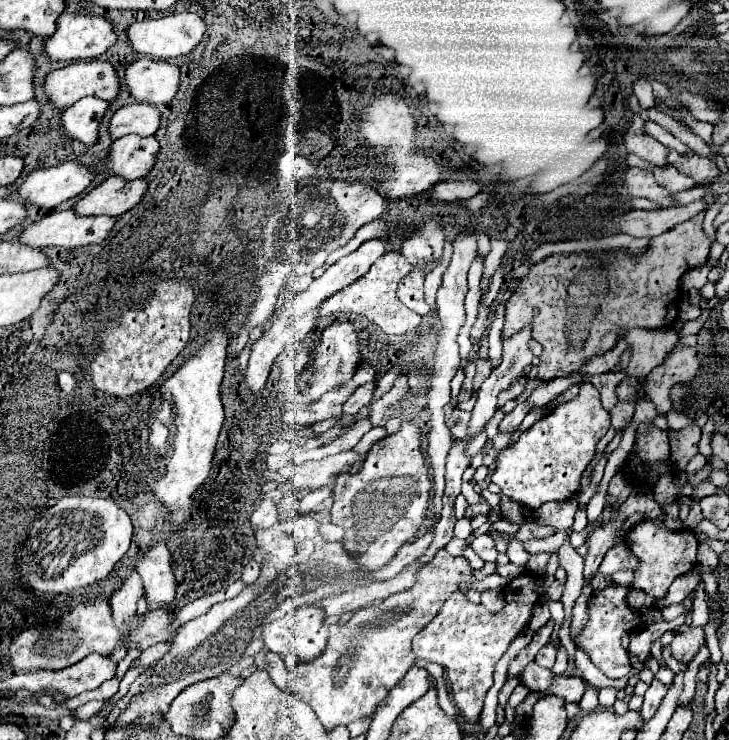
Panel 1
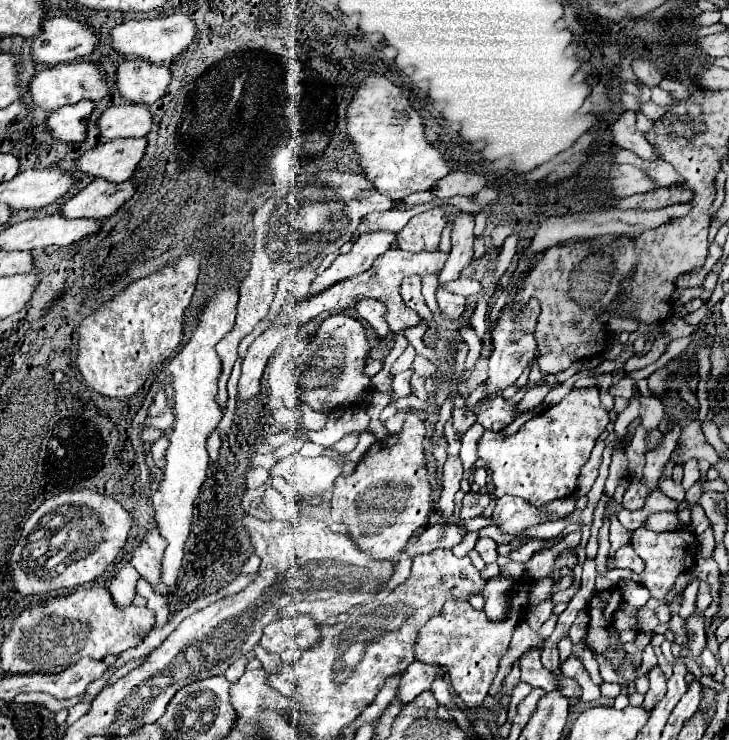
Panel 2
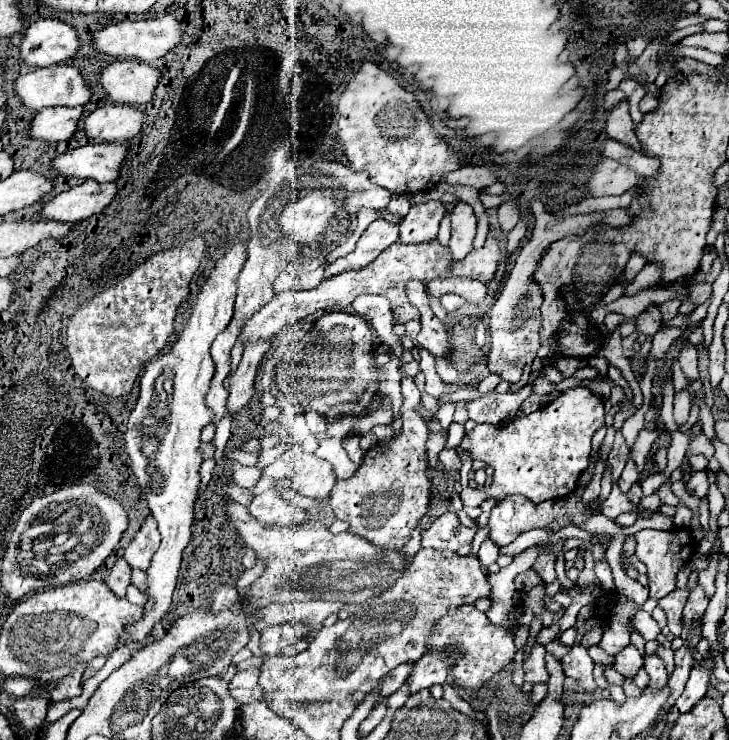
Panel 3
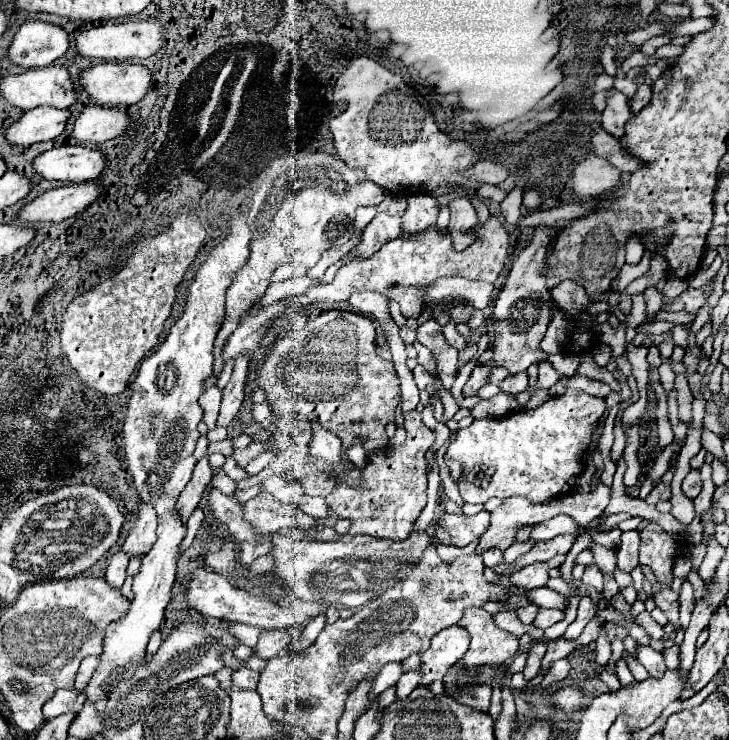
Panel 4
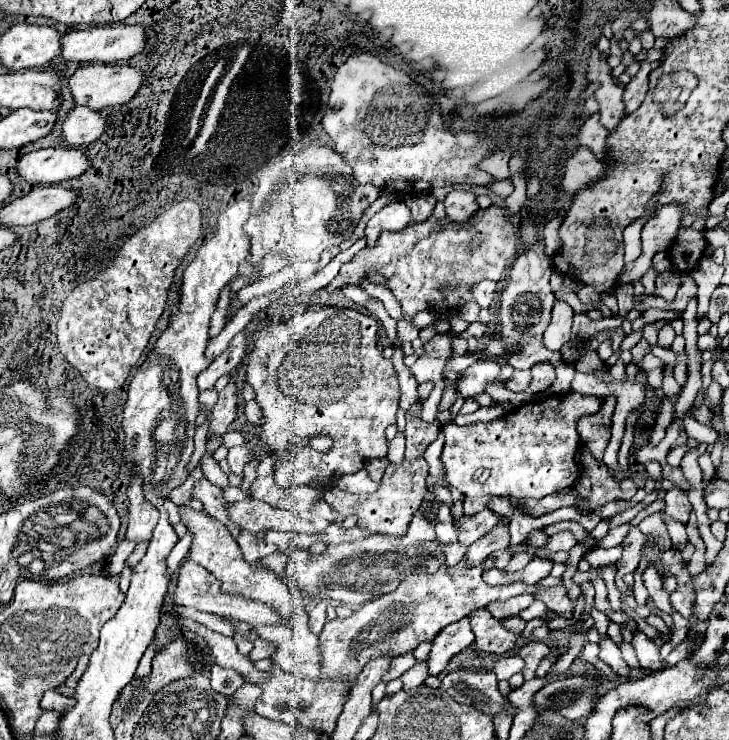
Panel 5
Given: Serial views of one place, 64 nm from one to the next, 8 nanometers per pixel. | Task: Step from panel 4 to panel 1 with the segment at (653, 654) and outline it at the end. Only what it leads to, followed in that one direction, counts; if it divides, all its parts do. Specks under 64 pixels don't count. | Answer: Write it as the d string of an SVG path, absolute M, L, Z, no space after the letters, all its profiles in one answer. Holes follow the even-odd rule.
M652 680L650 688L648 688L646 694L644 694L644 706L642 706L642 710L640 710L640 716L644 716L644 722L648 722L648 720L656 714L658 706L660 706L660 700L666 696L666 690L668 690L668 688L666 688L662 682Z

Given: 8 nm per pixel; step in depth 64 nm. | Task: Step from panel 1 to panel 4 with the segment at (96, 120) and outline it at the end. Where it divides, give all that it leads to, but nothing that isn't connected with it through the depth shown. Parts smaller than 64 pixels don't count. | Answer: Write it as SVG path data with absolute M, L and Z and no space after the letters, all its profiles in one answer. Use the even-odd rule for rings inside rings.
M52 106L28 110L20 120L8 126L6 140L16 146L30 146L42 140L56 140L64 132L70 114L70 110L58 110Z

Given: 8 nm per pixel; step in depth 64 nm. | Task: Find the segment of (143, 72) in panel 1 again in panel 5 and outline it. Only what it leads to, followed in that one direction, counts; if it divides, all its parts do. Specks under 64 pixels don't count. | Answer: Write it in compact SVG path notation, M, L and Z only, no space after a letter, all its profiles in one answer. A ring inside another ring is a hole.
M86 64L80 66L74 76L70 78L70 88L74 94L74 100L78 106L88 106L94 110L104 110L110 106L120 106L130 102L138 90L142 88L144 74L138 68L132 66L120 66L120 64Z

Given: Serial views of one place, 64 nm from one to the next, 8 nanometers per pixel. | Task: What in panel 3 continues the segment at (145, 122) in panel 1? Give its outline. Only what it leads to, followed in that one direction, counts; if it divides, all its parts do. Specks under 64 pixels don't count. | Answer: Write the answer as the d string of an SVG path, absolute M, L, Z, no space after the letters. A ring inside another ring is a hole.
M106 104L86 118L86 134L94 142L124 142L140 134L146 114L128 104Z

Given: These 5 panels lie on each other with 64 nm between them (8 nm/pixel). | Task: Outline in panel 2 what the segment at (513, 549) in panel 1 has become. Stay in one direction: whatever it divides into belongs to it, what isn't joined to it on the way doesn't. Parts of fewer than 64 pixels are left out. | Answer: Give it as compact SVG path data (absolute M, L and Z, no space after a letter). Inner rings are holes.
M528 540L528 542L516 546L516 548L510 552L510 560L514 560L514 562L524 562L524 564L526 564L526 562L532 558L534 552L542 550L542 546L546 546L546 540Z

